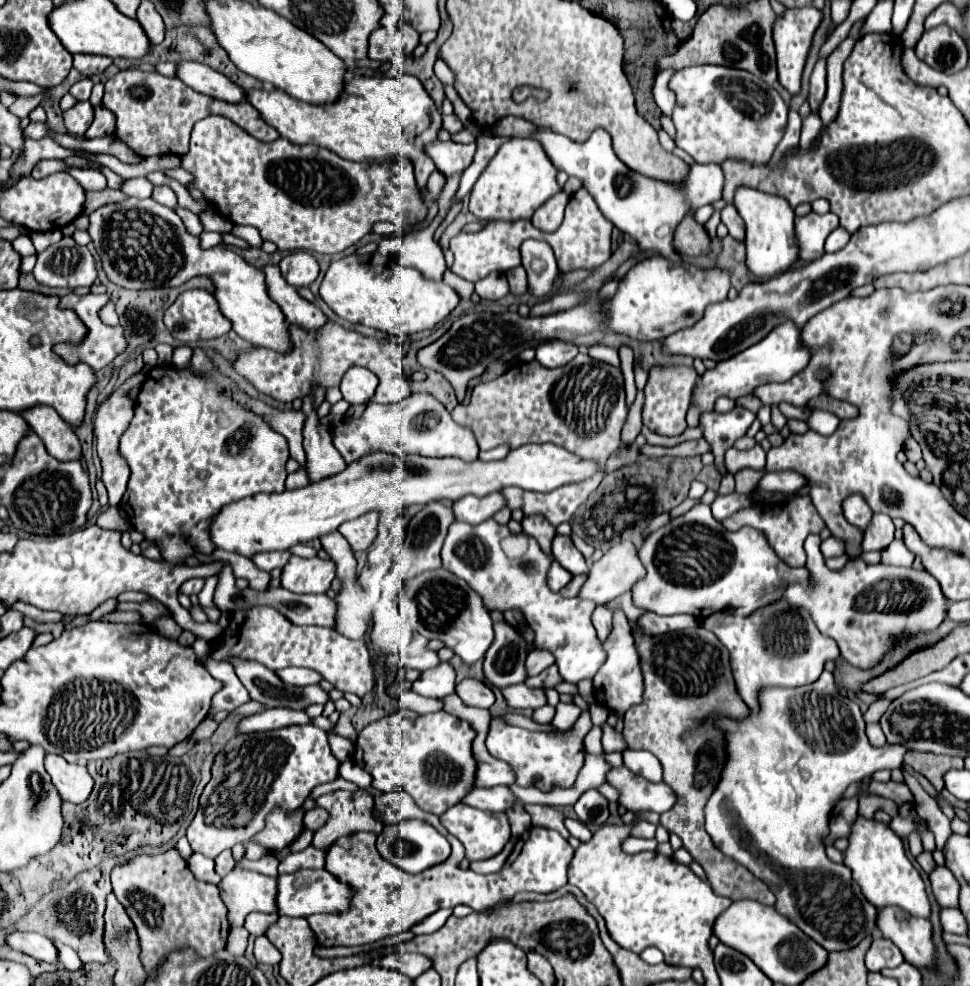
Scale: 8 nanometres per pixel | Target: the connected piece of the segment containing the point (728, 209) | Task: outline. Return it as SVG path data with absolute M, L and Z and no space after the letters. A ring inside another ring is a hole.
M726 204L722 210L720 210L720 216L722 216L722 222L726 224L728 228L728 234L736 240L744 240L744 222L740 218L740 214L736 212L734 204Z

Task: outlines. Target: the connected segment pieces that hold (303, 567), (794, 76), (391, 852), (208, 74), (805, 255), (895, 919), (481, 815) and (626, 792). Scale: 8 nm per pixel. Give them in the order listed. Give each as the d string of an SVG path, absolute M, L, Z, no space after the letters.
M292 556L282 568L280 582L286 590L298 594L326 594L336 578L336 566L332 560L300 558Z
M814 6L808 8L786 8L784 14L776 16L774 20L774 48L776 48L776 64L778 64L778 80L780 84L790 92L790 94L798 94L800 92L800 76L802 76L802 68L810 50L810 40L814 30L818 28L822 20L822 12L816 10Z
M402 820L398 824L384 826L384 830L378 836L376 848L384 860L400 866L406 872L422 872L430 866L444 862L450 856L448 840L442 834L438 834L436 828L422 820Z
M184 60L176 68L176 78L188 84L192 90L224 100L224 102L242 102L244 100L244 90L230 82L224 74L208 68L206 64L200 62L190 62Z
M810 212L808 216L796 216L794 220L796 240L800 244L800 262L812 262L824 254L824 240L838 228L838 218L828 212L824 216Z
M878 908L876 926L884 938L900 948L906 962L918 968L934 964L932 926L928 920L916 920L916 916L908 916L900 908Z
M456 804L456 806L448 808L440 816L440 820L442 820L444 828L464 844L466 858L470 862L488 860L488 858L496 856L504 848L504 844L510 840L510 824L508 824L508 818L504 812L484 812L484 810L466 806L466 804Z
M626 766L610 770L606 774L606 782L620 792L618 804L626 810L654 810L664 812L670 810L676 802L676 794L664 782L648 782L642 776L632 774Z

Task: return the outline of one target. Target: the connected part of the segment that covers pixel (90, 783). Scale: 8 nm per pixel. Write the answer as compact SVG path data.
M46 754L44 766L62 800L70 800L74 804L82 804L88 800L94 788L94 780L84 766L70 764L56 754Z

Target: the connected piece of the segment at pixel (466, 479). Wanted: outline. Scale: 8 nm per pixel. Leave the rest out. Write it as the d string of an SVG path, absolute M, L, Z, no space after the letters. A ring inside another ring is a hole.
M524 444L510 450L504 460L474 460L470 464L458 458L398 458L394 454L376 452L346 466L344 472L316 484L308 484L298 490L286 490L282 494L256 494L224 506L218 518L212 522L212 540L216 548L252 558L258 552L288 550L294 544L310 542L338 530L342 522L356 520L368 512L402 514L414 504L424 506L440 498L456 502L468 494L482 498L508 486L518 486L532 492L552 492L564 484L576 484L592 478L598 470L612 474L616 468L636 464L638 458L638 448L628 446L608 456L604 466L600 466L596 460L584 460L556 444Z

